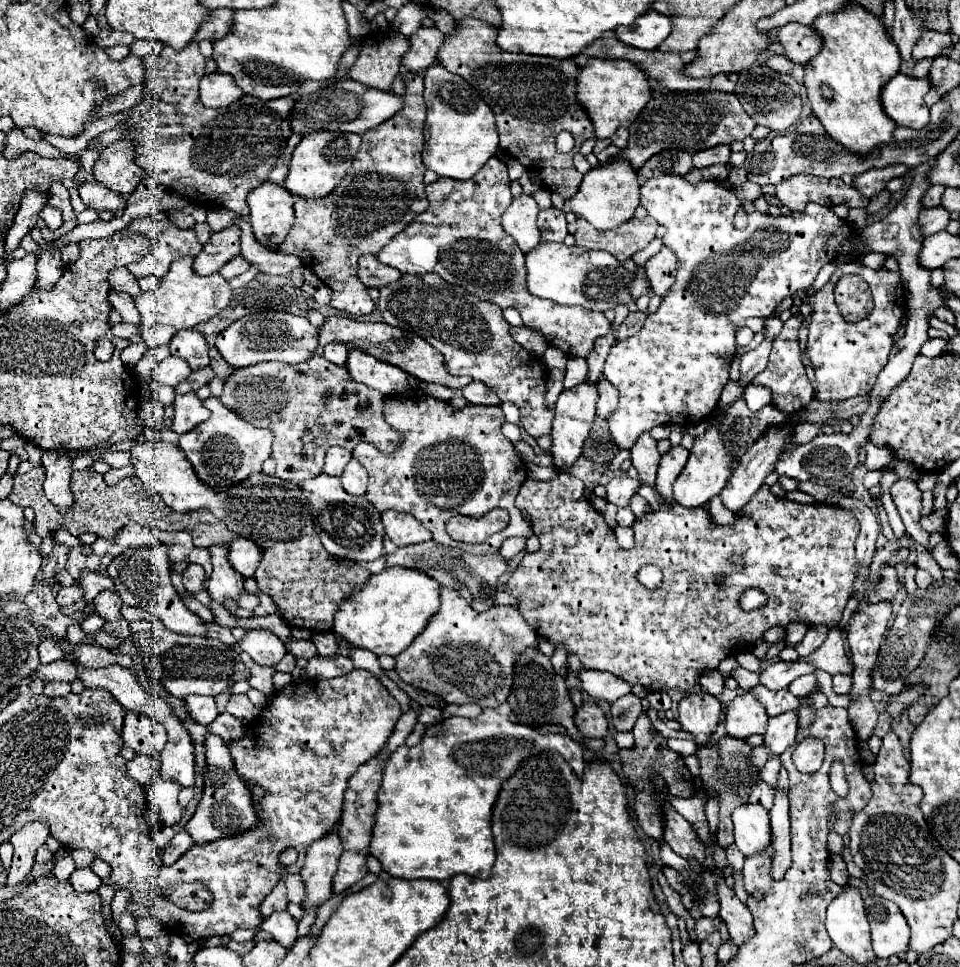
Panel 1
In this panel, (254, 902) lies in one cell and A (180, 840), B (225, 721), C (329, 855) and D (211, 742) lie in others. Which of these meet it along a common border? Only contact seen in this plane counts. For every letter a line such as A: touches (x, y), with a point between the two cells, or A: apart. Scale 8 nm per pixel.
A: touches (179, 856)
B: touches (241, 736)
C: touches (312, 843)
D: touches (228, 835)

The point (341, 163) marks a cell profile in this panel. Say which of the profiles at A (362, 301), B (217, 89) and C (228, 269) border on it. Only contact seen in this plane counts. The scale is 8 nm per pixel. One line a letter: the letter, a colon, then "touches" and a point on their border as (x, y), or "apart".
A: touches (339, 182)
B: apart
C: apart

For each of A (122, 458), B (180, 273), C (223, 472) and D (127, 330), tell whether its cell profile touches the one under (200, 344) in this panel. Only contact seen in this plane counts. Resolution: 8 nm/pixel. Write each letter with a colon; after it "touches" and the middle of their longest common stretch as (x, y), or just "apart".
A: apart
B: touches (179, 332)
C: apart
D: apart

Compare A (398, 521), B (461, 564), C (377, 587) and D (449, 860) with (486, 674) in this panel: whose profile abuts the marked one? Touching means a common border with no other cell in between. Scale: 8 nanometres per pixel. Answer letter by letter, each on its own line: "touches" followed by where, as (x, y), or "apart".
A: apart
B: touches (466, 601)
C: touches (425, 624)
D: touches (495, 706)

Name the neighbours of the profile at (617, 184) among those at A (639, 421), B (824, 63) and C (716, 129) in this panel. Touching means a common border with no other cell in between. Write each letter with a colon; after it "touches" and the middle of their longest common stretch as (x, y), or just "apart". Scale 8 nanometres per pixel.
A: touches (639, 192)
B: apart
C: touches (629, 161)

